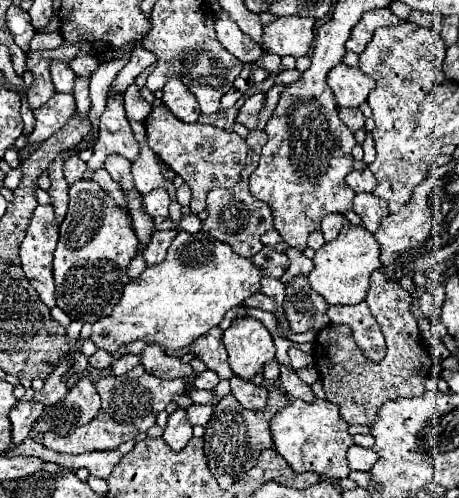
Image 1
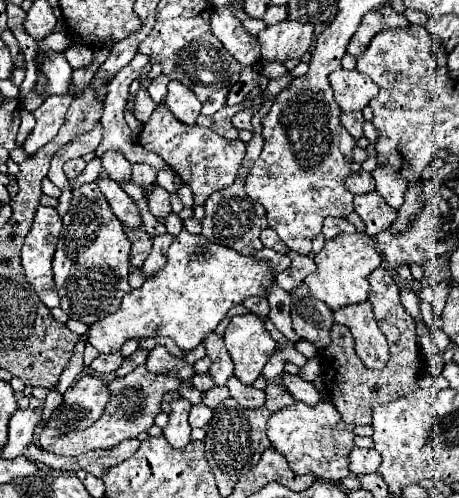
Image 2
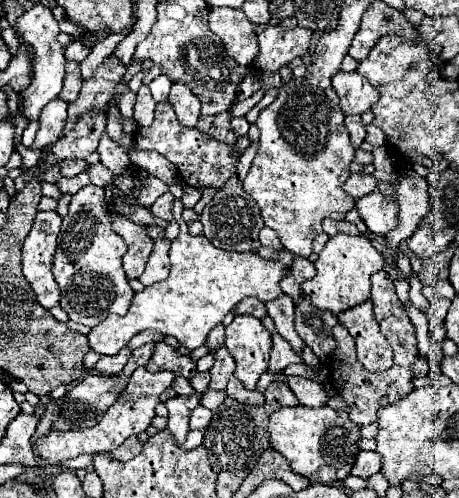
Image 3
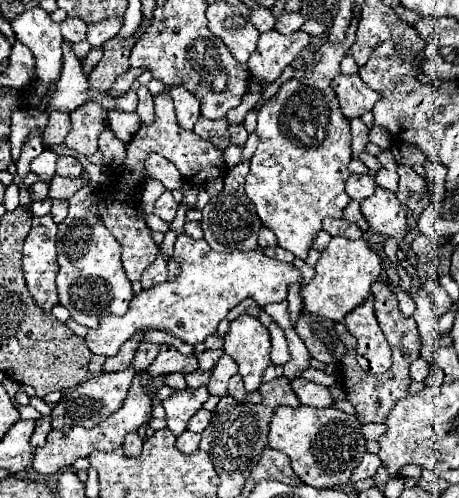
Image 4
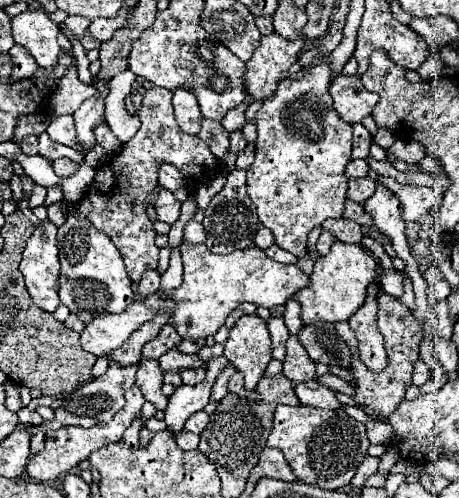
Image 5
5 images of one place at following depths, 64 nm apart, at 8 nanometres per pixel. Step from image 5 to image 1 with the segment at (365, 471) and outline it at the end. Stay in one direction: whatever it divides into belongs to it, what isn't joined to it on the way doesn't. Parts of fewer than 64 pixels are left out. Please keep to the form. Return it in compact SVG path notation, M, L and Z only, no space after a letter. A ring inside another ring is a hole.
M350 446L348 450L348 464L350 470L370 470L378 460L378 454L372 448Z

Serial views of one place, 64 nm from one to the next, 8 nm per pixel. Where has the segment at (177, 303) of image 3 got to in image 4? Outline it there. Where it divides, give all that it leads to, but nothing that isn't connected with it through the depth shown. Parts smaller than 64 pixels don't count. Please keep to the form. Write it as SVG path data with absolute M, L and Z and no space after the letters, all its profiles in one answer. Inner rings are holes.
M184 232L176 238L172 258L180 264L180 274L176 276L176 280L166 280L148 290L142 290L132 298L132 304L124 316L104 316L104 320L100 320L100 326L88 330L84 338L90 352L116 356L116 352L128 338L148 328L168 332L182 342L196 346L204 342L206 336L214 334L220 320L224 320L226 314L244 298L254 298L260 306L282 302L286 300L286 288L294 282L300 282L302 278L292 264L268 258L260 250L234 250L220 254L212 250L204 238L192 240Z

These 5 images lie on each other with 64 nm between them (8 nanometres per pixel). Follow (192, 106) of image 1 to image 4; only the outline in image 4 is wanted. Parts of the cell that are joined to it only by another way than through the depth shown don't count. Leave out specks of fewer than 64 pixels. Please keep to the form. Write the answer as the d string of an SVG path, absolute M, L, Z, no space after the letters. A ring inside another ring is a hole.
M184 86L170 88L170 96L174 100L178 124L186 130L192 130L196 120L200 118L200 102Z

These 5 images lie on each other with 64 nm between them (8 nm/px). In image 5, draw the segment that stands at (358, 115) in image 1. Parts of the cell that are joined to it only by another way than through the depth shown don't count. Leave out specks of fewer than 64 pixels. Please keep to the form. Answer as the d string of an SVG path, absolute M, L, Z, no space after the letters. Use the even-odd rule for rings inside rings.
M352 124L354 128L354 138L352 138L352 158L366 158L368 148L372 144L370 132L362 124Z

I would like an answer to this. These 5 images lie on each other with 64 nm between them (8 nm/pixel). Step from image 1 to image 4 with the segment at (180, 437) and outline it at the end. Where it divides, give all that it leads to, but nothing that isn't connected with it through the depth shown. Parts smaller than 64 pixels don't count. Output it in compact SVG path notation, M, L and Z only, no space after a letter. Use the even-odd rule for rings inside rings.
M202 386L196 390L174 392L170 398L162 402L162 406L166 408L168 428L174 432L174 436L180 436L186 430L190 416L202 408L206 398L208 398L208 390L206 386Z

